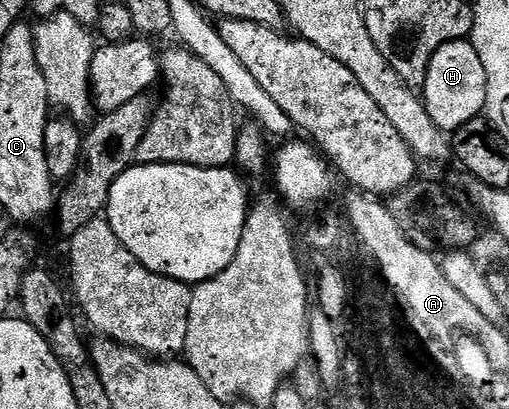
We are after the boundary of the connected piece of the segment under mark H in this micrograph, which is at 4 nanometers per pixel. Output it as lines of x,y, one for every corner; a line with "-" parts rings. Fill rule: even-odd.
458,39
441,45
429,61
429,73
425,85
421,88
421,98
433,125
448,133
461,129
469,121
480,118
487,106
487,78
485,65
477,57
477,49
467,39

